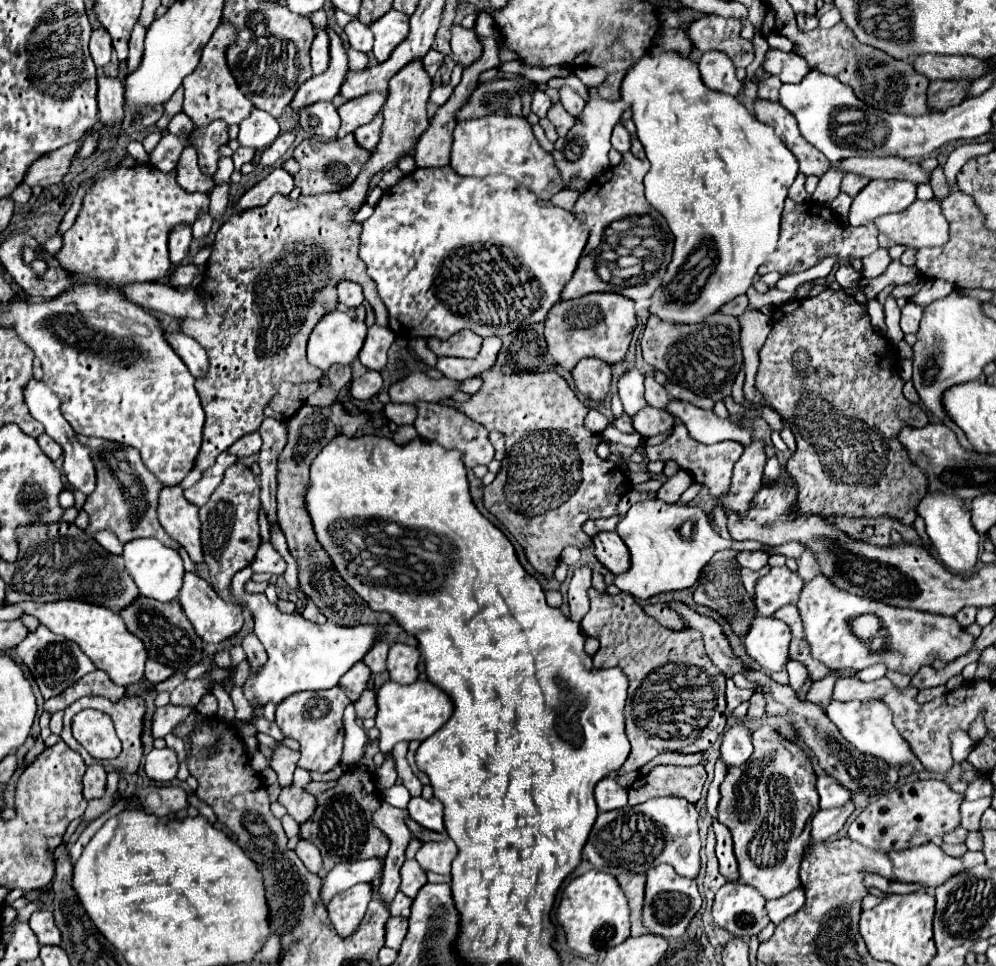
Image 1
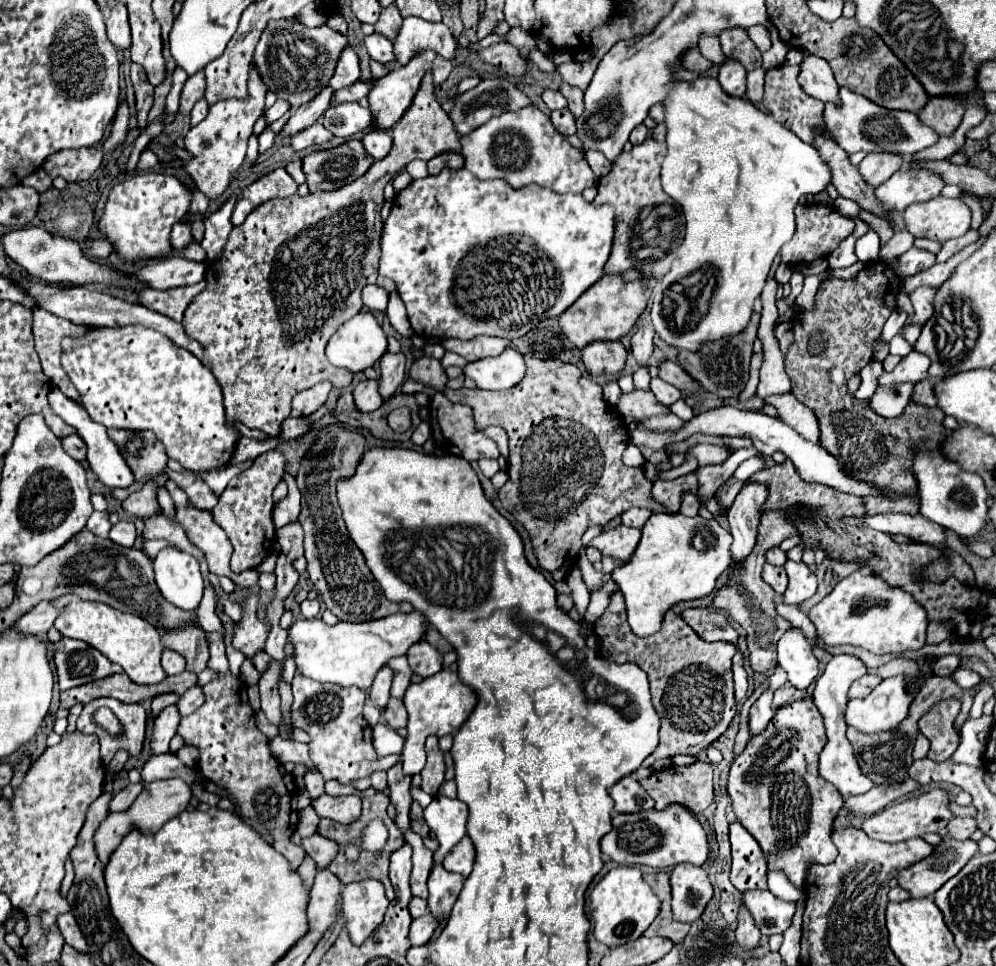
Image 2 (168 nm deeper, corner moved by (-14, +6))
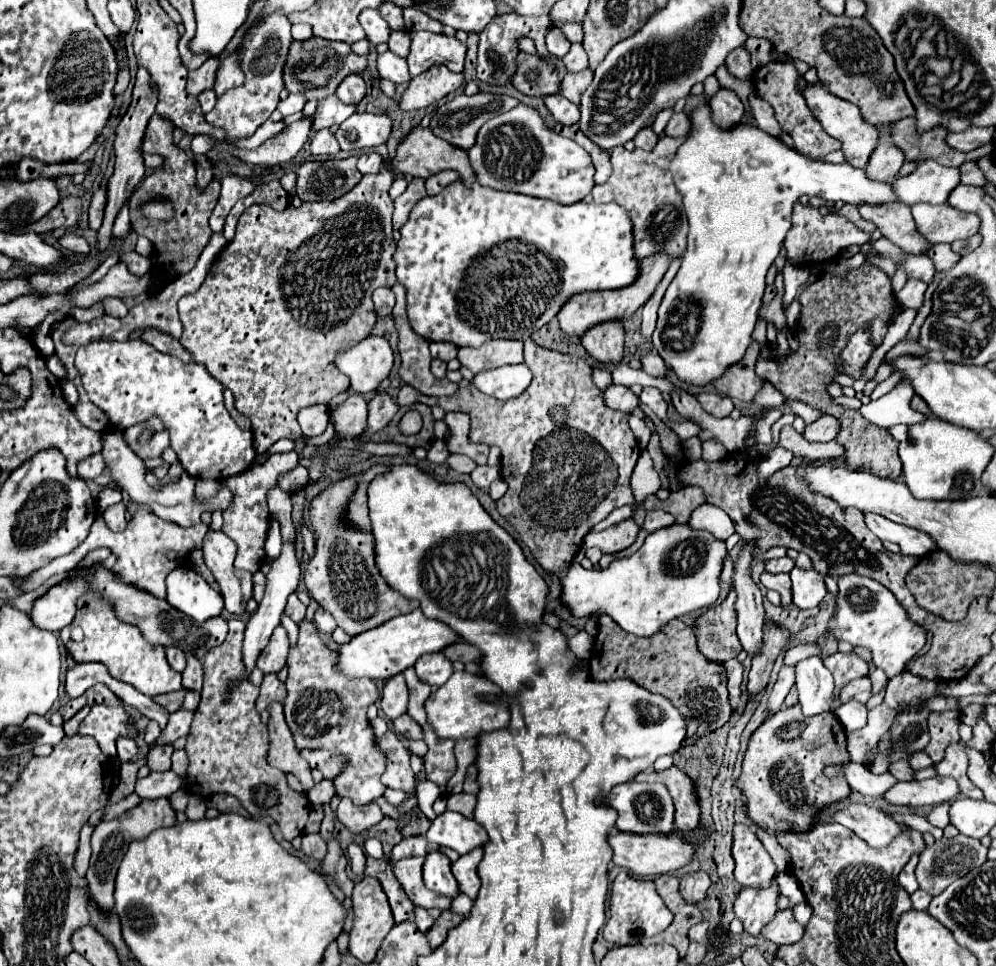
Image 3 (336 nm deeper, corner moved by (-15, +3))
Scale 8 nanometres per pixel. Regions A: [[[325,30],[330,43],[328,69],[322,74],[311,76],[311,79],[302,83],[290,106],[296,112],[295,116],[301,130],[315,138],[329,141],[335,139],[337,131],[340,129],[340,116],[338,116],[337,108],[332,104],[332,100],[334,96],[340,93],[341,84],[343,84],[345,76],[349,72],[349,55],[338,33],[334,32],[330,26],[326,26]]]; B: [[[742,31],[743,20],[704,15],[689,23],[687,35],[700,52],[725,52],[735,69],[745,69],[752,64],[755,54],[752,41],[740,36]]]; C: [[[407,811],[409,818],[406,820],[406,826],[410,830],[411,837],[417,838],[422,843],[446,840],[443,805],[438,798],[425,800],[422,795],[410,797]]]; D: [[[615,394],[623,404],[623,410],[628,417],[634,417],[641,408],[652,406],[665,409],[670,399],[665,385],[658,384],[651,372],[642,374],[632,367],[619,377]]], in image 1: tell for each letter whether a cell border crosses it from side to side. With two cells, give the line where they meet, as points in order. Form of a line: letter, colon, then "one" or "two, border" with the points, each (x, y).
A: two, border (331, 101), (318, 100), (301, 107), (296, 112)
B: one
C: two, border (409, 817), (428, 829), (444, 831)
D: two, border (645, 375), (643, 378), (644, 398), (648, 405)

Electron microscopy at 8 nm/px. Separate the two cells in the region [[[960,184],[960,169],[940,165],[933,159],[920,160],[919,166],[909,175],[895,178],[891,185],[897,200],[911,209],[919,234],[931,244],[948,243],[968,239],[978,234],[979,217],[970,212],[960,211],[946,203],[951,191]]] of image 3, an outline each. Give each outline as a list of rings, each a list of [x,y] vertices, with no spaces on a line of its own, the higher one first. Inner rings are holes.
[[[933,159],[920,160],[919,166],[909,175],[895,178],[891,185],[897,200],[912,207],[916,203],[929,203],[930,205],[942,205],[945,203],[953,189],[960,184],[960,169],[940,165]]]
[[[946,202],[942,205],[916,203],[910,209],[919,234],[927,238],[931,244],[952,244],[954,241],[968,239],[979,232],[979,217],[955,209]]]

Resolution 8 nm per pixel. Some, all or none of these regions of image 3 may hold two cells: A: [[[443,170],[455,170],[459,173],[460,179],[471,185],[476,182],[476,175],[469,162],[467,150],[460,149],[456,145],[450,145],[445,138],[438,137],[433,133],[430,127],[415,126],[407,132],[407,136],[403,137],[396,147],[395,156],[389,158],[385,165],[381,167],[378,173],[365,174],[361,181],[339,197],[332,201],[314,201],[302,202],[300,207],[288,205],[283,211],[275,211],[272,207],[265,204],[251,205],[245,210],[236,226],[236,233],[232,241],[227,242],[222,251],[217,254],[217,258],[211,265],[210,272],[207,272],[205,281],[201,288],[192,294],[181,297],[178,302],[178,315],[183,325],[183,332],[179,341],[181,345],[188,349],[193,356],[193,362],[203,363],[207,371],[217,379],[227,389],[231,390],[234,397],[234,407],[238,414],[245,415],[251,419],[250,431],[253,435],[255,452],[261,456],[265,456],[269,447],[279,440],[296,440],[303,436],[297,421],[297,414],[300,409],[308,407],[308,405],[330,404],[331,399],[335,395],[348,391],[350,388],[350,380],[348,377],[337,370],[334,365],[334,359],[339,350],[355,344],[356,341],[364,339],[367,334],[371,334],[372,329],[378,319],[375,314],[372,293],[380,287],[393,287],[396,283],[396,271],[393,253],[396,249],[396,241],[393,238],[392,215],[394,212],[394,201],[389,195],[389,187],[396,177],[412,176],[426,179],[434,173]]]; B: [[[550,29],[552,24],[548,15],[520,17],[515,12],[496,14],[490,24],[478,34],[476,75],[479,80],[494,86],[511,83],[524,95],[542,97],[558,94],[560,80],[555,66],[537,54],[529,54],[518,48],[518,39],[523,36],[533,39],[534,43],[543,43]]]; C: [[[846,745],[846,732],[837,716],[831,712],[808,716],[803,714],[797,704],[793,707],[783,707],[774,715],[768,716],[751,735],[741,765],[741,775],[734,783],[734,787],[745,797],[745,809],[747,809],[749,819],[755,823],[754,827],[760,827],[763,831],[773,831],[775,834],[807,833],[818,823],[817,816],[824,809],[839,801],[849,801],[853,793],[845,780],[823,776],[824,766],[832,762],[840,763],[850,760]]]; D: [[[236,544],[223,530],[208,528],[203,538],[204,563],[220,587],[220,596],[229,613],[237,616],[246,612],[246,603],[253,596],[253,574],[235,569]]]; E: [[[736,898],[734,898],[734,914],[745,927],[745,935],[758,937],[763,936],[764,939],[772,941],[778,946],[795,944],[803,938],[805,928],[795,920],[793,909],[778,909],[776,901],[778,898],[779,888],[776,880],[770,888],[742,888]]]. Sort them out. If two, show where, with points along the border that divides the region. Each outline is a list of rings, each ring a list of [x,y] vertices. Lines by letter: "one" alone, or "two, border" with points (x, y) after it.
A: one
B: two, border (520, 51), (515, 58), (515, 70), (509, 78), (510, 82)
C: one
D: one
E: two, border (778, 910), (762, 927), (760, 935)

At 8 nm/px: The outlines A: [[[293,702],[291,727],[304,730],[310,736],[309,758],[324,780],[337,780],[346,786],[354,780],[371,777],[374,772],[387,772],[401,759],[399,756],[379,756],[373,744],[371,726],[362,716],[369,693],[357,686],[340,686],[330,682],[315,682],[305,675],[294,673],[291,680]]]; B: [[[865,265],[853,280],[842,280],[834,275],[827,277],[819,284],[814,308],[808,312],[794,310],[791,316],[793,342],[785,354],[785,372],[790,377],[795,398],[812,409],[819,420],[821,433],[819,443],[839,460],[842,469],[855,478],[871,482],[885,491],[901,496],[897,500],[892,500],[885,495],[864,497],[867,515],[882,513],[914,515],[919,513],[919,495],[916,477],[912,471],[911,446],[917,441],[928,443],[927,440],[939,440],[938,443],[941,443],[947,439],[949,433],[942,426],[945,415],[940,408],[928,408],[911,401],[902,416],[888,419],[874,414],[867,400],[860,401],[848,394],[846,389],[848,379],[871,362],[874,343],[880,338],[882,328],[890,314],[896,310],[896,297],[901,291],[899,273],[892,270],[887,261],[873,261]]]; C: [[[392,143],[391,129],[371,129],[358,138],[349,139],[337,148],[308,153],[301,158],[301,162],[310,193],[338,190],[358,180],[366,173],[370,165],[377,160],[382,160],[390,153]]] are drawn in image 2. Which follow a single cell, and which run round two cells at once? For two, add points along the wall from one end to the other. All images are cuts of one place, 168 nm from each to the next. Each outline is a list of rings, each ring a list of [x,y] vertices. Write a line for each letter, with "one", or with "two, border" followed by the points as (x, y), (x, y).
A: one
B: one
C: two, border (359, 136), (363, 149), (375, 160)

